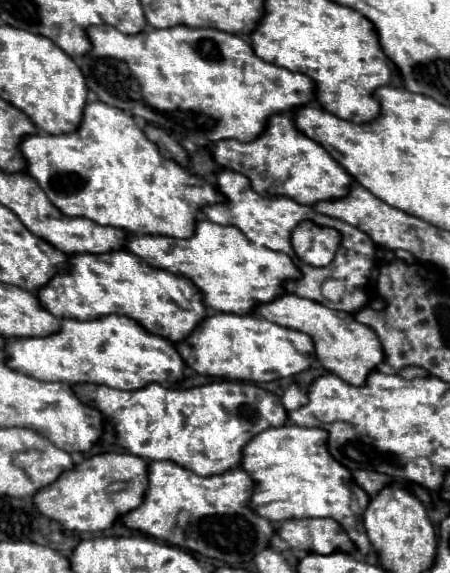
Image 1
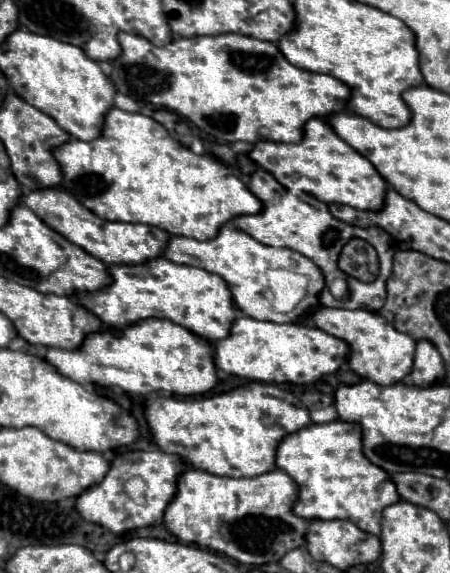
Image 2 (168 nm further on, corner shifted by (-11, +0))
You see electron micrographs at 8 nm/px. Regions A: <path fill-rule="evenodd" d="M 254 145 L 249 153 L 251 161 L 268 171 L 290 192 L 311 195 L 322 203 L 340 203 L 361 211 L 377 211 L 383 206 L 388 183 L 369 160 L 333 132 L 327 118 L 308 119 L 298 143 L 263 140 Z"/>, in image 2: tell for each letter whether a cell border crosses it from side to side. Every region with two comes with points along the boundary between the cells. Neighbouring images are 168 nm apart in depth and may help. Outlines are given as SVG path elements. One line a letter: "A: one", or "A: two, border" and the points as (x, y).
A: one

